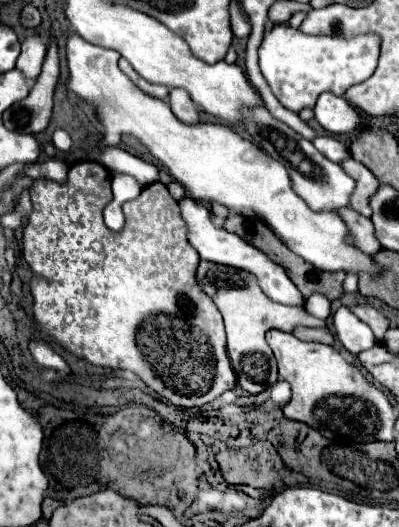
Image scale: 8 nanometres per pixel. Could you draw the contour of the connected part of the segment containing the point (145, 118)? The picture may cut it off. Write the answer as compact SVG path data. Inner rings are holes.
M72 33L66 39L66 61L68 61L68 71L70 71L66 89L94 109L96 119L102 123L106 137L132 135L172 175L172 179L178 181L186 189L186 193L192 199L196 199L200 203L208 203L208 205L210 203L220 203L228 211L240 213L240 217L264 221L264 225L268 225L274 231L274 235L290 251L294 251L298 257L302 257L304 261L308 261L316 269L320 269L320 271L340 271L342 269L342 271L354 271L354 273L366 271L366 273L374 273L376 275L378 267L374 265L374 261L366 253L362 253L356 247L344 243L344 239L348 235L348 229L346 229L344 221L338 217L338 213L334 213L334 211L324 211L324 213L312 211L292 191L290 177L288 177L284 165L280 165L278 161L268 157L258 145L254 145L252 141L240 137L236 131L232 131L226 125L218 125L218 123L184 125L184 123L180 123L178 117L170 111L170 105L166 101L142 93L118 69L118 63L116 63L118 59L120 59L120 55L116 51L92 45L92 43L84 41L82 37L78 37L76 33Z

